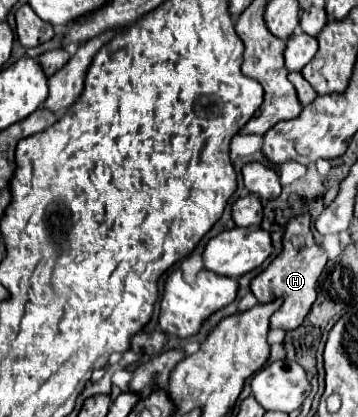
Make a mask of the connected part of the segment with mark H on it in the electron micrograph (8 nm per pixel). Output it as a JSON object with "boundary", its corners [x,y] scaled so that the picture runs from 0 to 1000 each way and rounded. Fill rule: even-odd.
{"boundary":[[[866,516],[821,520],[793,559],[793,597],[788,607],[743,640],[743,650],[704,669],[704,703],[715,707],[721,727],[754,727],[754,717],[788,717],[788,736],[754,760],[760,789],[816,794],[844,779],[849,760],[860,755],[872,727],[883,722],[883,679],[911,640],[911,607],[877,583],[866,554]]]}

